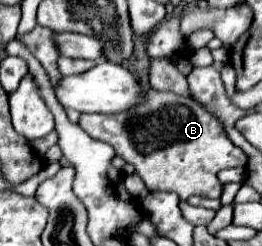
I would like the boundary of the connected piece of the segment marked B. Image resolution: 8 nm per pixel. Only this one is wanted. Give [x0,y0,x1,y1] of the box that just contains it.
[78,90,246,200]

